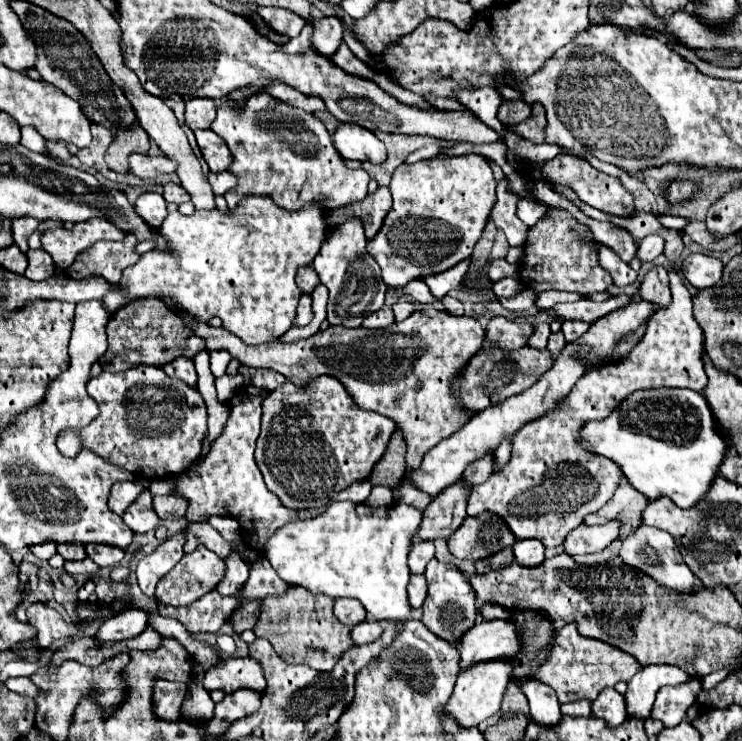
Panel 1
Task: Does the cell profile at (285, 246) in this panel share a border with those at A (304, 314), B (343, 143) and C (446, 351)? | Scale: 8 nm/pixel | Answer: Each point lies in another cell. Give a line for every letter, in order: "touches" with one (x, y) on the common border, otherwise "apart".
A: touches (296, 309)
B: apart
C: touches (245, 342)

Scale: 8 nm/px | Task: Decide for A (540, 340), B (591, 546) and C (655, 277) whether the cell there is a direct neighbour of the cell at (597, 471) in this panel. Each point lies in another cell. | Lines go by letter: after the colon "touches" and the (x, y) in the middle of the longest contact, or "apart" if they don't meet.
A: apart
B: touches (570, 531)
C: touches (669, 291)

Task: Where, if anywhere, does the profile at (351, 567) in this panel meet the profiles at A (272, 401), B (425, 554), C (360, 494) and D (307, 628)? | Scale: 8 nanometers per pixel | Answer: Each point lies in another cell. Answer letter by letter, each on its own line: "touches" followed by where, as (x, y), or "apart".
A: touches (327, 505)
B: touches (408, 555)
C: touches (349, 500)
D: touches (313, 592)

